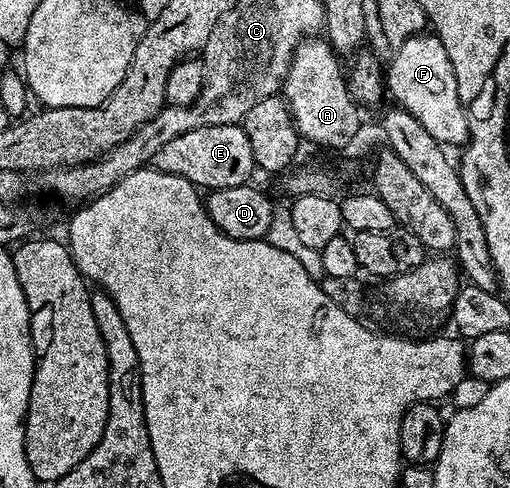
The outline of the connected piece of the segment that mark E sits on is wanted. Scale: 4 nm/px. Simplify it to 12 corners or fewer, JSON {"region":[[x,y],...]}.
{"region":[[240,123],[190,129],[151,166],[197,189],[257,170]]}

